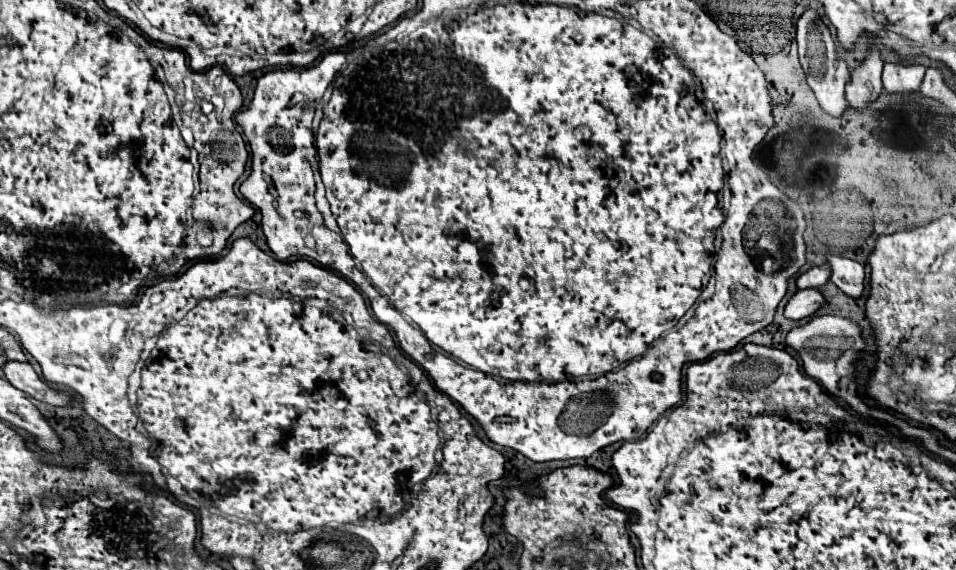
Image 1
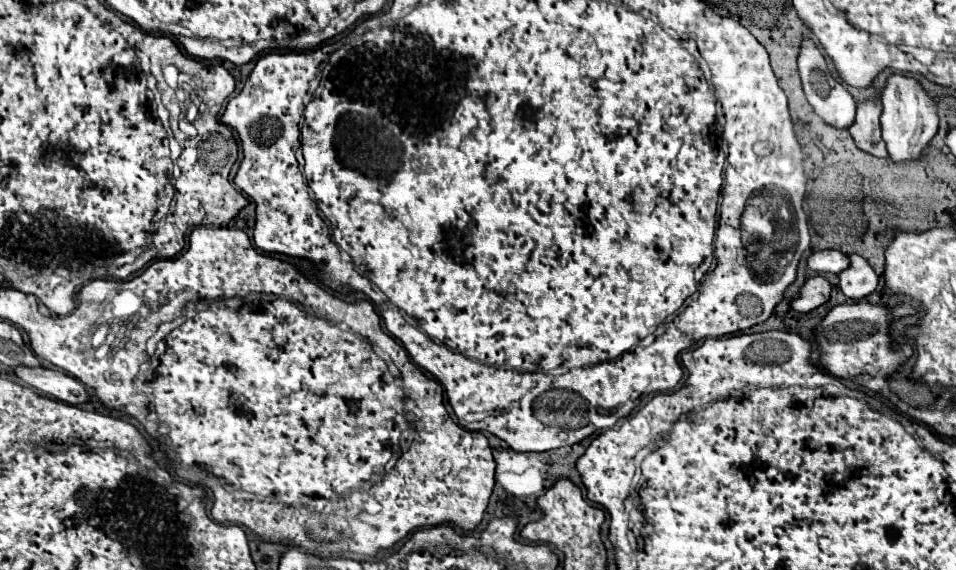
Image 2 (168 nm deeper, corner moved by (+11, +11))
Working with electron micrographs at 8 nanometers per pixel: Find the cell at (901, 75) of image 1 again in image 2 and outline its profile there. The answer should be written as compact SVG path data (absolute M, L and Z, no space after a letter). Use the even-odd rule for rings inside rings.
M891 74L885 82L885 88L881 90L881 104L881 128L883 140L889 148L889 158L895 162L919 158L939 128L939 116L931 96L915 78L905 74Z

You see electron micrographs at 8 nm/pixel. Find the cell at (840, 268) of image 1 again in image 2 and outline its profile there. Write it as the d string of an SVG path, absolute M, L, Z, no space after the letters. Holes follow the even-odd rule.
M849 254L849 268L845 268L845 272L839 272L839 288L843 294L851 300L861 300L867 294L875 292L877 282L879 278L873 268L859 254Z

